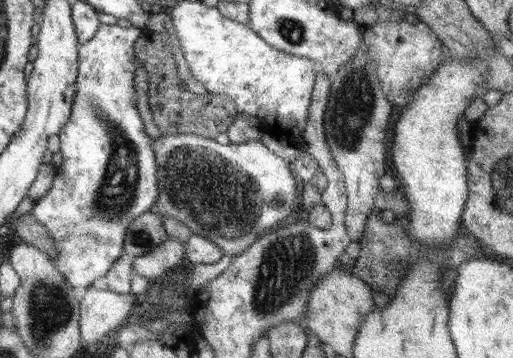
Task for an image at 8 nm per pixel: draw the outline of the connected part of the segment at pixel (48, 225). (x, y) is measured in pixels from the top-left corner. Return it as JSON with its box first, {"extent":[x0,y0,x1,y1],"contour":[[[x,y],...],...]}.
{"extent":[30,23,157,288],"contour":[[[100,23],[98,26],[97,32],[95,33],[95,36],[91,39],[88,40],[85,44],[79,45],[78,48],[78,75],[76,78],[76,84],[75,84],[75,95],[73,99],[73,104],[72,104],[72,111],[70,114],[70,119],[68,120],[68,123],[61,129],[61,132],[58,134],[60,141],[61,141],[61,148],[60,148],[60,153],[63,156],[63,161],[61,162],[60,168],[56,169],[56,175],[55,175],[55,182],[51,185],[51,189],[47,194],[45,194],[45,197],[41,198],[41,200],[37,201],[34,203],[33,209],[30,211],[30,214],[39,221],[40,224],[43,224],[43,227],[45,230],[47,230],[47,234],[55,240],[56,247],[57,247],[57,257],[55,259],[49,258],[49,260],[53,260],[53,264],[55,264],[55,270],[61,274],[61,276],[65,277],[65,280],[74,288],[89,288],[97,278],[105,277],[107,275],[107,272],[112,268],[112,265],[117,262],[121,258],[121,256],[125,253],[123,251],[124,243],[125,243],[125,232],[127,232],[127,228],[129,228],[129,224],[131,222],[135,222],[135,218],[137,216],[141,216],[143,214],[146,214],[146,212],[149,212],[151,210],[151,207],[156,204],[157,201],[157,161],[156,161],[156,156],[155,156],[155,149],[153,148],[152,145],[152,140],[149,135],[147,135],[147,132],[145,132],[145,127],[143,126],[143,120],[141,119],[141,114],[137,111],[136,107],[136,91],[135,91],[135,69],[137,68],[137,63],[136,61],[136,56],[133,53],[133,48],[134,48],[134,42],[141,36],[142,29],[137,28],[136,26],[132,26],[129,28],[124,28],[119,25],[111,26],[110,24],[103,24]]]}

